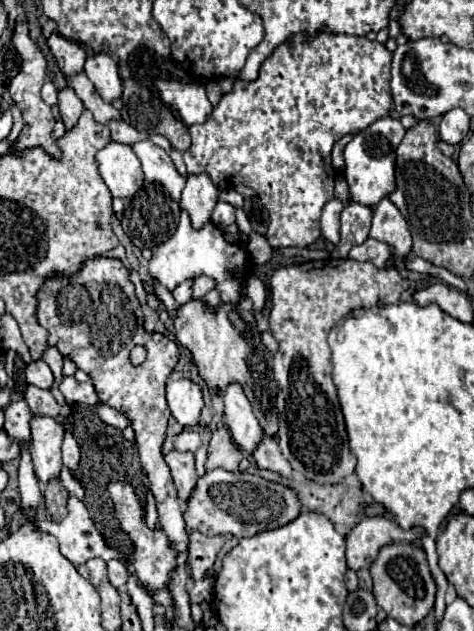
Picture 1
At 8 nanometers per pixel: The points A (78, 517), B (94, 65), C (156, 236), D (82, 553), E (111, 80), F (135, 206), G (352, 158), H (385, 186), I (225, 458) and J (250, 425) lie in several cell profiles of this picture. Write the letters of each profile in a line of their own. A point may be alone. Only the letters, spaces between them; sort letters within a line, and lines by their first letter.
A D
B E
C F
G H
I
J

